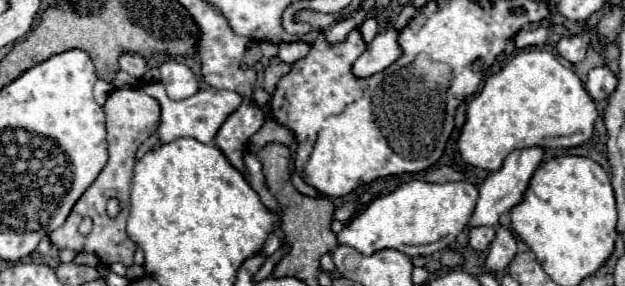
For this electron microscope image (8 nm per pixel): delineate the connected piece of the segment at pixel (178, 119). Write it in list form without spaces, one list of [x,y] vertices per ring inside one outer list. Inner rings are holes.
[[[123,71],[117,73],[113,87],[141,87],[145,93],[153,95],[159,103],[161,103],[161,125],[157,129],[159,141],[161,143],[171,143],[173,139],[179,137],[193,137],[201,143],[211,143],[219,131],[219,127],[225,123],[225,119],[235,113],[239,109],[239,105],[243,103],[243,97],[237,91],[227,91],[227,89],[201,89],[197,95],[189,97],[189,99],[181,99],[181,101],[171,101],[165,93],[163,83],[149,83],[149,85],[137,85],[135,79],[131,79],[129,75],[125,75]]]

